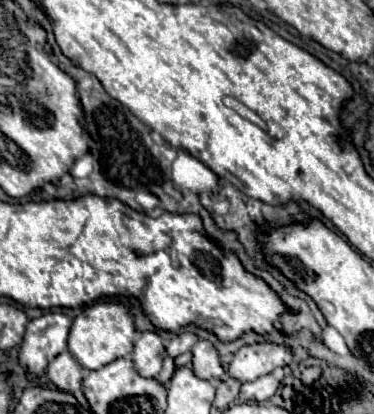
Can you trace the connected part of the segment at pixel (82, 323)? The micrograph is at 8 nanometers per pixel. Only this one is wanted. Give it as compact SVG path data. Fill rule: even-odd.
M97 302L89 308L85 308L71 326L69 332L69 352L79 360L79 364L87 370L99 370L105 364L131 356L133 344L137 338L135 320L131 314L131 308L123 302Z

